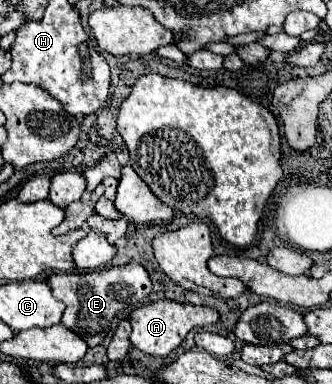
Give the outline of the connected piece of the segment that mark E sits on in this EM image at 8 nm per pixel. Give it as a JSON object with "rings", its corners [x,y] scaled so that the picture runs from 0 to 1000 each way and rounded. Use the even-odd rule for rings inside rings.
{"rings":[[[389,685],[370,695],[334,695],[262,711],[160,711],[148,721],[148,747],[160,768],[202,794],[184,841],[220,857],[268,904],[304,898],[334,862],[334,836],[358,810],[383,799],[419,799],[443,784],[455,763],[455,721],[419,685]]]}

